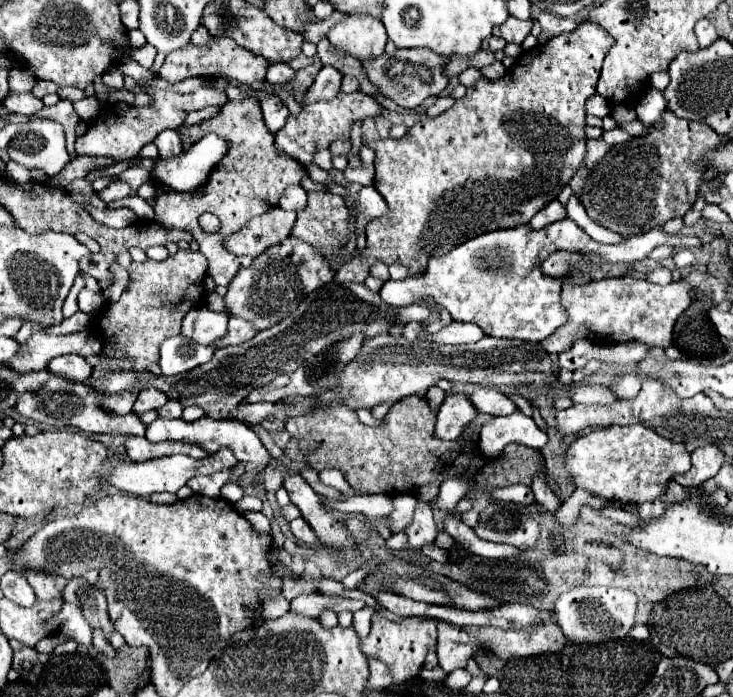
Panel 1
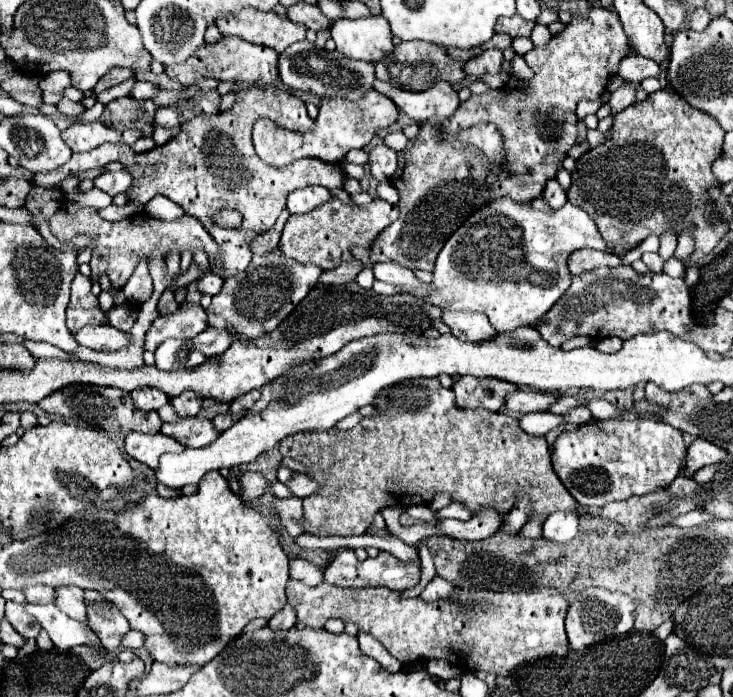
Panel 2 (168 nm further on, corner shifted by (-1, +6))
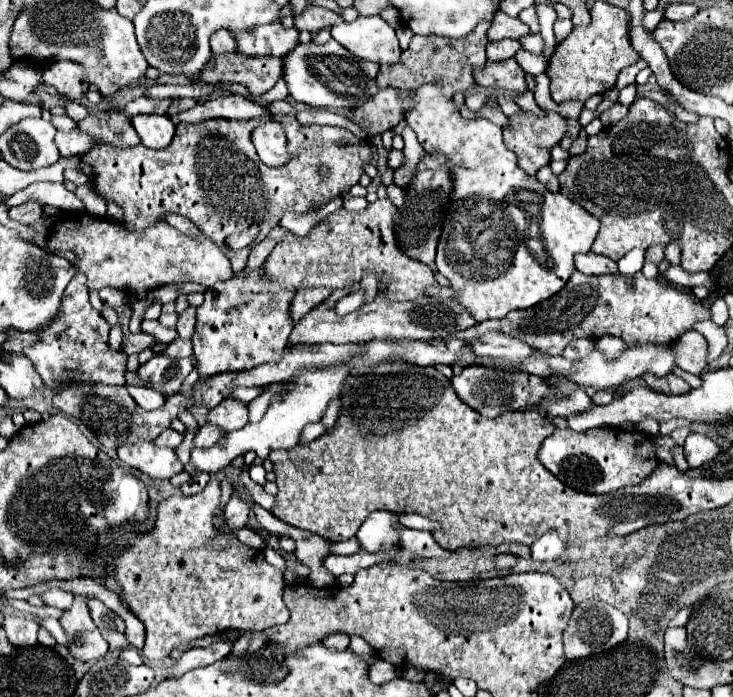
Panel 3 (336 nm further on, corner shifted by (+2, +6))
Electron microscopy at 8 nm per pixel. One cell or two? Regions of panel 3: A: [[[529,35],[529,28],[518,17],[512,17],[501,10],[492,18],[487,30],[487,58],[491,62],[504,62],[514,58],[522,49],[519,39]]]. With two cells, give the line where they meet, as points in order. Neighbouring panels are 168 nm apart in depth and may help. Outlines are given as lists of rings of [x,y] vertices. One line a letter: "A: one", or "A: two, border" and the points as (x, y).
A: two, border (518, 40), (506, 38), (488, 43)

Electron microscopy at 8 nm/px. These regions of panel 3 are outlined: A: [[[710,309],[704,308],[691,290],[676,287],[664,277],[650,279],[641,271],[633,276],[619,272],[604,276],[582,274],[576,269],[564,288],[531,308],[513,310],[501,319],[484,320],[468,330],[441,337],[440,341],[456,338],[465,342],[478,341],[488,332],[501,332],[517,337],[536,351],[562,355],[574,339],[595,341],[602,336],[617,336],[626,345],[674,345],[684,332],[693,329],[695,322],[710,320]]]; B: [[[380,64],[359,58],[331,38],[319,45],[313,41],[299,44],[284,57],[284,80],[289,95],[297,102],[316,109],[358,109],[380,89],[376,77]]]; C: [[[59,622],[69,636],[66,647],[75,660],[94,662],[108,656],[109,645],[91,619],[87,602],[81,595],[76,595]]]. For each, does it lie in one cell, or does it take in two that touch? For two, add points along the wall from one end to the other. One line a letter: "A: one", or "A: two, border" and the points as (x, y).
A: one
B: one
C: one

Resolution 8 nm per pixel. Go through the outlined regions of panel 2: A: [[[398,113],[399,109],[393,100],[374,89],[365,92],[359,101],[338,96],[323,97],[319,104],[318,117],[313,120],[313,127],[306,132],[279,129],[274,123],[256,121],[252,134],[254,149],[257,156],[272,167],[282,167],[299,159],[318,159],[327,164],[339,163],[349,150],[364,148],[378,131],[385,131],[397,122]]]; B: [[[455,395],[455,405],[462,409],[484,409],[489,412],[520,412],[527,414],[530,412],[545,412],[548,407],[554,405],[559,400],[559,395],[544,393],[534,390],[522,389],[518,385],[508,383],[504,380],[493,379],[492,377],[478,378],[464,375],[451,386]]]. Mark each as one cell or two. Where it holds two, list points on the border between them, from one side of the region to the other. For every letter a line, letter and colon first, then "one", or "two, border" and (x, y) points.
A: one
B: two, border (519, 387), (510, 390), (503, 397), (504, 410)

